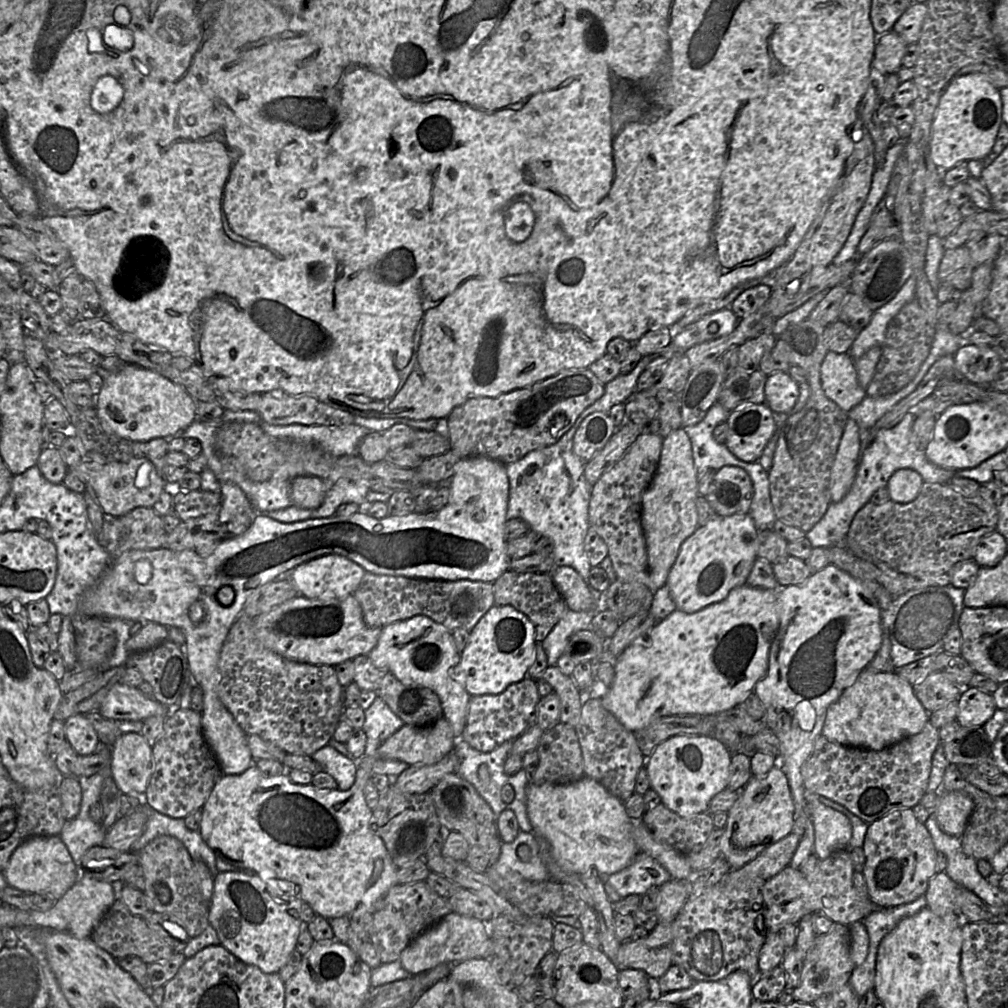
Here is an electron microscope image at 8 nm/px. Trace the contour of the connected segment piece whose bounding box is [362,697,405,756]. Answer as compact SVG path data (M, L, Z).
M379 697L364 713L365 722L362 729L367 737L364 756L375 756L383 742L405 723Z

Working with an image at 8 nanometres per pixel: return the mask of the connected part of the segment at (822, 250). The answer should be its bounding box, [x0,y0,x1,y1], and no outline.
[684,67,886,369]

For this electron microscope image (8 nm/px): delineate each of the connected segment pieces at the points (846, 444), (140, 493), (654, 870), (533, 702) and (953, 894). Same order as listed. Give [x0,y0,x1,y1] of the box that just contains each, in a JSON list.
[[830,418,860,502],[68,457,168,517],[607,852,672,898],[461,676,540,752],[924,872,957,917]]

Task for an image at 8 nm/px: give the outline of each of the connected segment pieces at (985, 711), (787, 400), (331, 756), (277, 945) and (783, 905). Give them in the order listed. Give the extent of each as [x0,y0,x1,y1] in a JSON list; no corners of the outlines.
[[957,687,994,727],[765,372,798,413],[311,745,357,791],[209,872,302,974],[761,848,885,934]]

